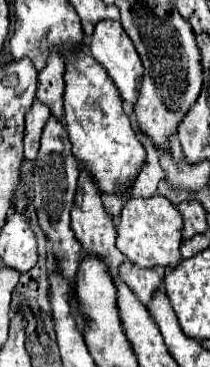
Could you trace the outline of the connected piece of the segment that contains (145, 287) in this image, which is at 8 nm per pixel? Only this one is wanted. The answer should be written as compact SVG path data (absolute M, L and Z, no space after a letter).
M124 261L118 267L118 277L132 289L132 293L146 305L152 297L152 293L160 287L160 277L154 269L138 267L130 261Z

